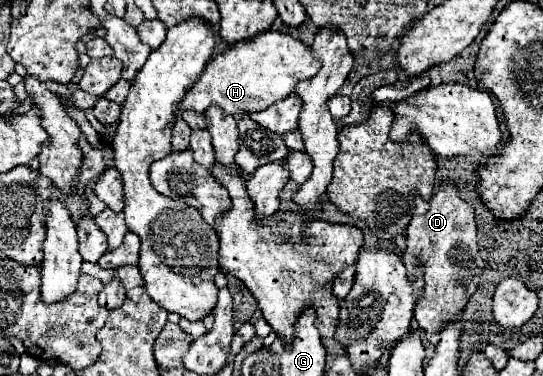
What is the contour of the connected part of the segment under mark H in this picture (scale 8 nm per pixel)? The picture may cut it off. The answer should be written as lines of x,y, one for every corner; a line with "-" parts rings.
264,31
258,33
254,39
238,41
224,53
216,55
206,65
198,81
186,91
184,99
178,103
178,109
180,113
196,111
202,115
212,105
218,105
228,115
264,111
266,107
288,97
298,81
314,77
318,69
320,61
300,39
278,31

